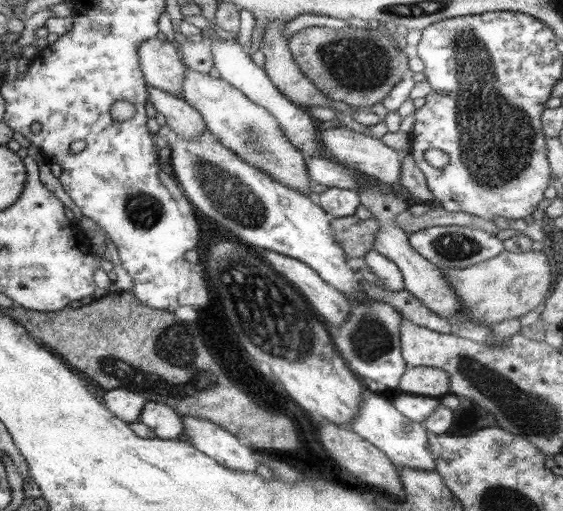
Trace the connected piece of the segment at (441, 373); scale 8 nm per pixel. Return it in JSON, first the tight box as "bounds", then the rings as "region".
{"bounds":[397,366,451,399],"region":[[[409,366],[397,389],[409,394],[441,399],[451,393],[451,378],[445,369]]]}

